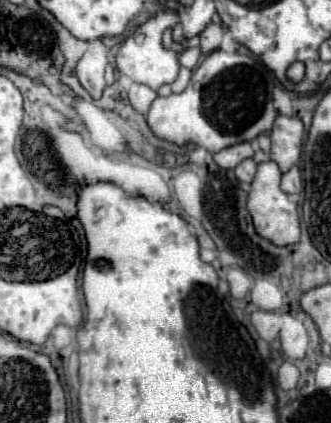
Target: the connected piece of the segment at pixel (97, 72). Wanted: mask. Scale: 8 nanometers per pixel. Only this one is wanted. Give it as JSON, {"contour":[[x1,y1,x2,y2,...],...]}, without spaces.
{"contour":[[94,40,94,44,90,44,88,52,76,66,76,74,82,86,92,94,92,98,100,98,102,90,106,88,104,80,106,64,108,64,108,48,102,40]]}

